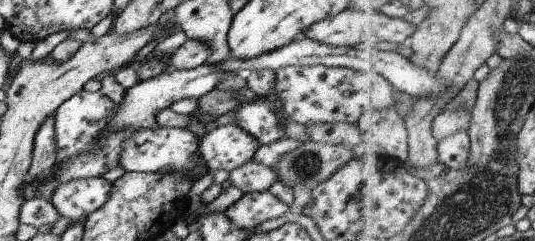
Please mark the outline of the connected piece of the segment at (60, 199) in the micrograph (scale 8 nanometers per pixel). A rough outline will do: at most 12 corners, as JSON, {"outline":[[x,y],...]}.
{"outline":[[101,177],[68,180],[48,201],[59,216],[83,220],[107,200]]}

